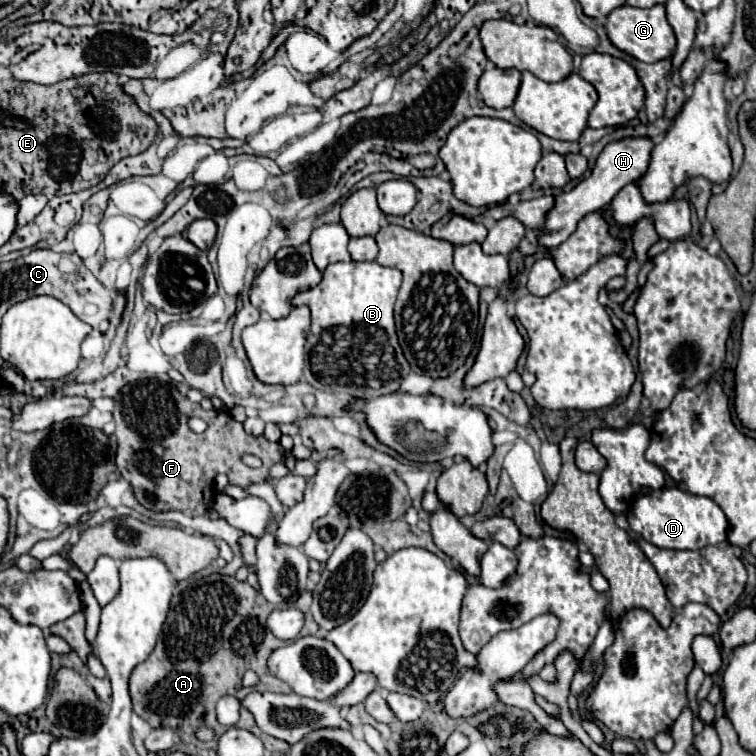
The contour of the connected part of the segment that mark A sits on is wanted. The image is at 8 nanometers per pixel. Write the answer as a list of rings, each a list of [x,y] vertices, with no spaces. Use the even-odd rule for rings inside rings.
[[[218,573],[198,579],[188,589],[174,595],[168,619],[152,655],[136,665],[130,675],[134,713],[152,727],[156,727],[158,715],[160,725],[174,729],[186,745],[216,749],[220,735],[226,731],[226,727],[216,721],[214,713],[214,705],[222,695],[236,695],[236,699],[242,701],[250,691],[290,691],[290,687],[276,679],[266,667],[268,655],[282,645],[282,641],[266,629],[266,617],[272,609],[272,603],[268,603],[254,587]],[[206,649],[212,649],[214,653],[200,653]],[[248,669],[260,677],[260,683],[236,691],[236,685]],[[198,725],[212,727],[216,733],[214,741],[198,741],[194,737]]]

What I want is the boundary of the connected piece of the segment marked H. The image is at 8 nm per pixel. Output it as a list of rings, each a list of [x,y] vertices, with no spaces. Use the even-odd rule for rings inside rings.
[[[624,137],[624,139],[608,143],[602,149],[602,153],[598,155],[592,173],[586,179],[582,179],[572,191],[562,191],[556,195],[556,205],[546,217],[544,233],[540,235],[540,243],[544,247],[556,247],[562,241],[566,241],[576,231],[576,223],[584,215],[602,209],[604,205],[608,205],[612,201],[612,197],[624,185],[634,183],[640,175],[644,175],[644,171],[648,169],[648,163],[650,163],[652,149],[654,149],[654,143],[650,137]]]

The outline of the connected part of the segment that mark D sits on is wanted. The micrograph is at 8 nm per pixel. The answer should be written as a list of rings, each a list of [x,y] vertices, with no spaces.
[[[678,487],[646,491],[634,497],[628,513],[630,529],[648,543],[662,549],[702,549],[726,541],[728,521],[722,509],[708,497],[698,497]]]

